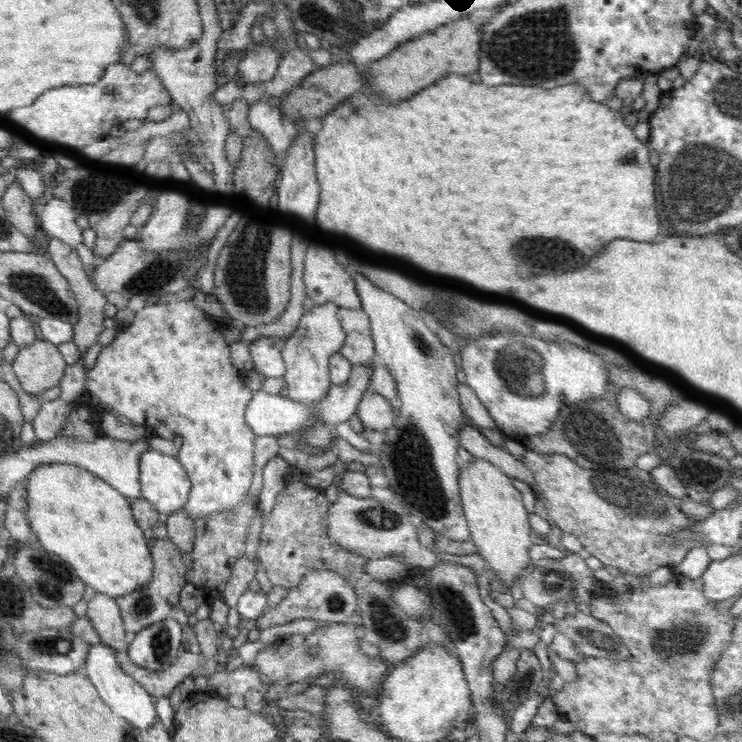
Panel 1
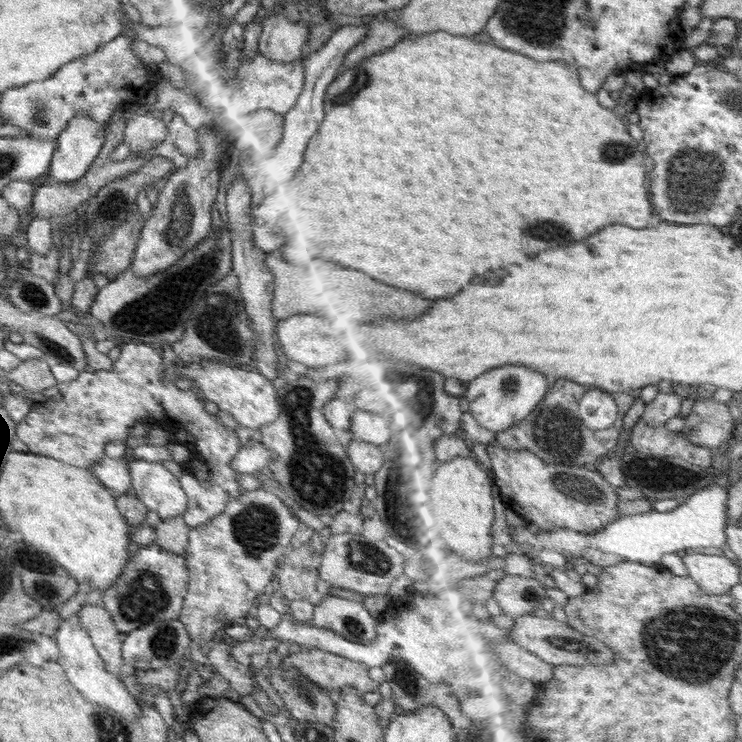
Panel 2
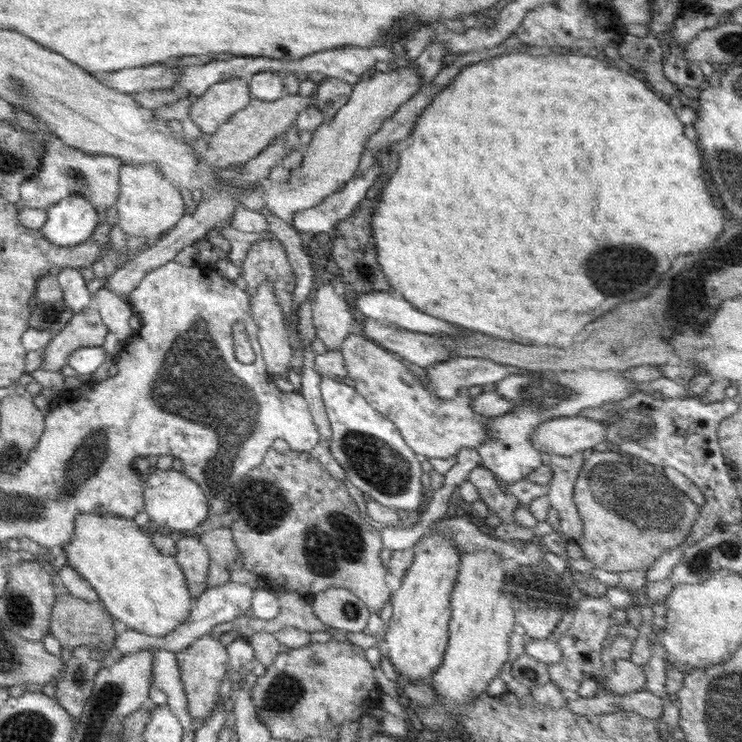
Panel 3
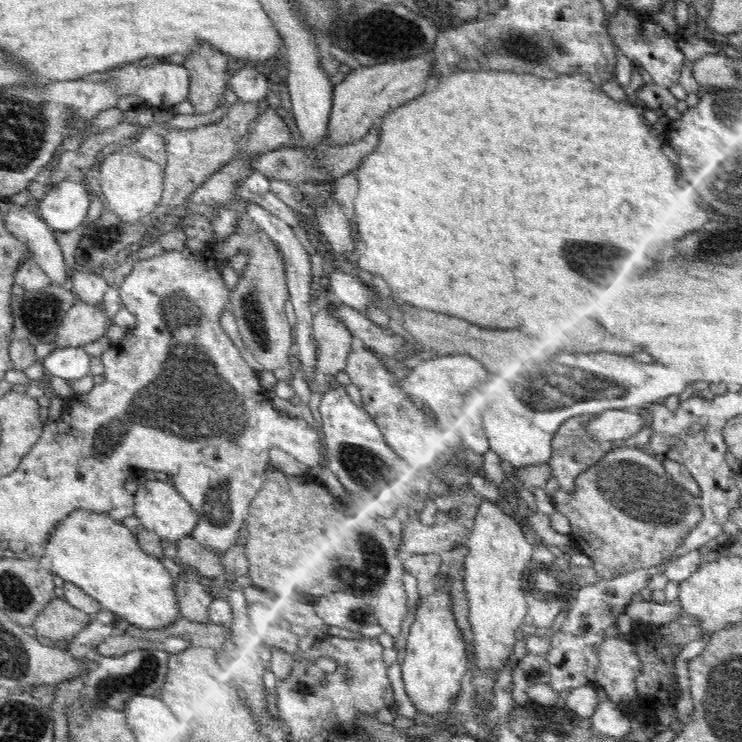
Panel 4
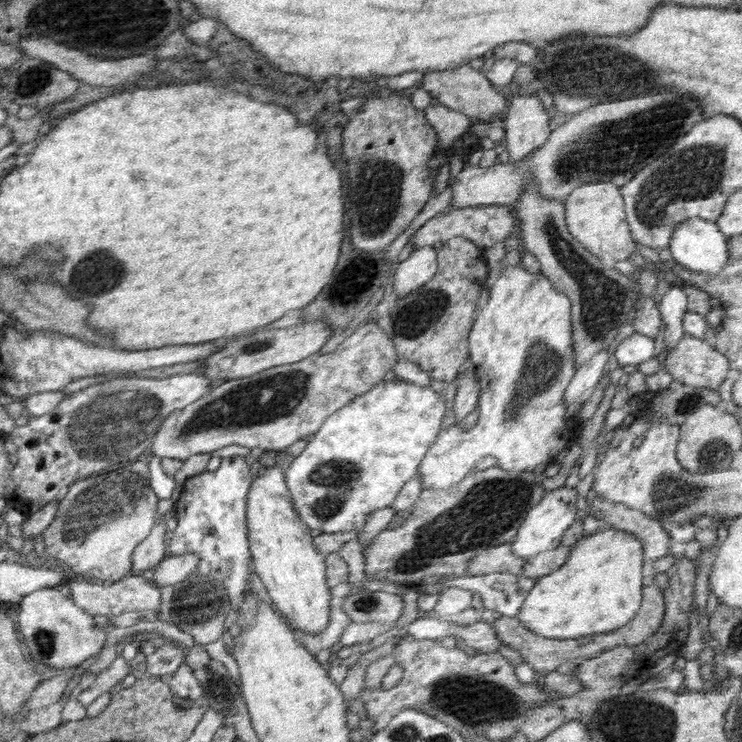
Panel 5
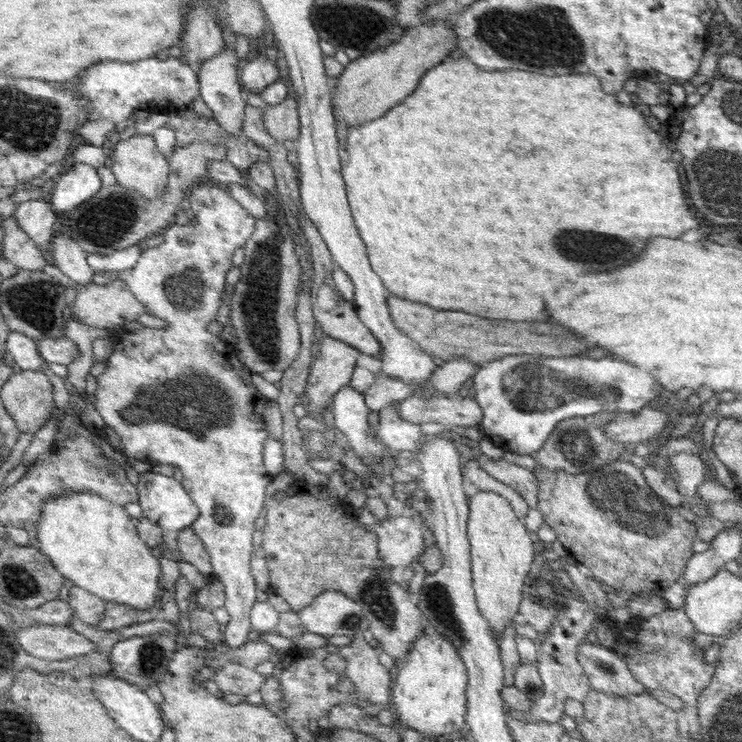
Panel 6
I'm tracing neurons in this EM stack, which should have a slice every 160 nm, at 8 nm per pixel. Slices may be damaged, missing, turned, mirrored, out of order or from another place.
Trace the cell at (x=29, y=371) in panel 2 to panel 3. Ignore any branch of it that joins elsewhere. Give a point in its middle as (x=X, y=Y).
(x=22, y=424)

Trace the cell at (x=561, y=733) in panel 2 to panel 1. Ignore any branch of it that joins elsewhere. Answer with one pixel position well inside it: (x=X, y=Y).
(x=676, y=633)

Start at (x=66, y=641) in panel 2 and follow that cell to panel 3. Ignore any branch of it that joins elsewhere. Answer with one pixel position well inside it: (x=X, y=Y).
(x=164, y=735)

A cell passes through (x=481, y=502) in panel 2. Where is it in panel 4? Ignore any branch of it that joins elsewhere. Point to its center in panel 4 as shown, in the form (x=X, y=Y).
(x=499, y=553)

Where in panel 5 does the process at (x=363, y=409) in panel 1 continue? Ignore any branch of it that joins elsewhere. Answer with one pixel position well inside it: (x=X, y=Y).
(x=273, y=407)

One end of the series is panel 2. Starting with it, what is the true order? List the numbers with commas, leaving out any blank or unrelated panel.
2, 1, 6, 4, 3, 5

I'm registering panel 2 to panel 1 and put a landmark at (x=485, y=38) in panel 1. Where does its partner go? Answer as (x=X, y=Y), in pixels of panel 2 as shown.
(x=489, y=3)

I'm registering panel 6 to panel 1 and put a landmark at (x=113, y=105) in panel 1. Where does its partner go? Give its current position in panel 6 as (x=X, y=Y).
(x=135, y=82)

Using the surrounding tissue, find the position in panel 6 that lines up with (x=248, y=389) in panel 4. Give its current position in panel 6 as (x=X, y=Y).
(x=258, y=393)

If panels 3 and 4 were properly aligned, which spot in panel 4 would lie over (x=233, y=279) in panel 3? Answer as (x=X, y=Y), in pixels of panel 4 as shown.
(x=229, y=281)

